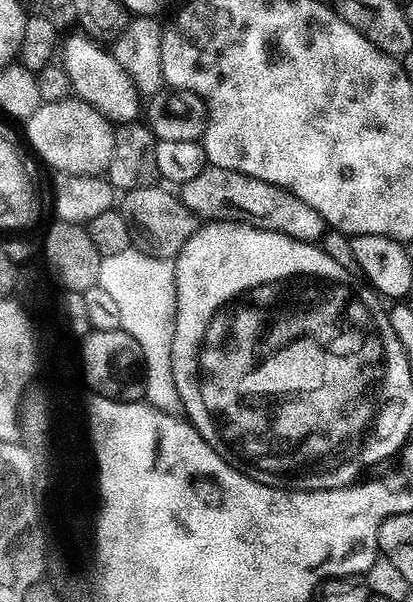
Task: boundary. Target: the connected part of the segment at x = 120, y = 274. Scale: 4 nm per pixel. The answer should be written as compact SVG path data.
M131 246L113 257L103 257L100 262L98 285L118 302L121 311L121 328L136 340L144 340L148 332L164 332L164 336L148 336L144 344L156 344L156 356L164 360L164 344L174 340L168 332L176 330L176 265L161 256L151 256L139 247Z

